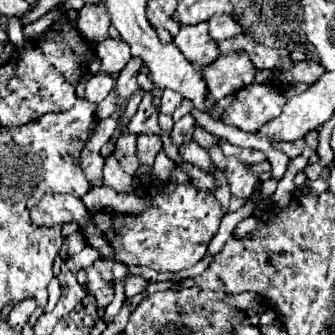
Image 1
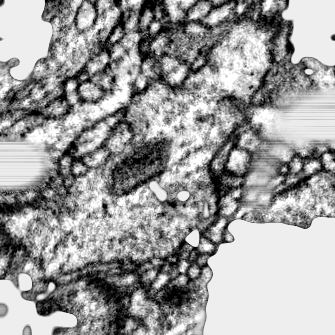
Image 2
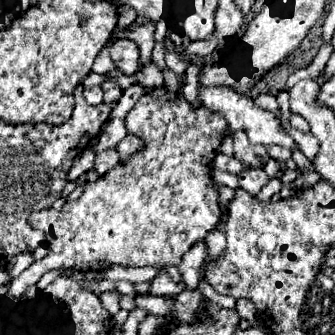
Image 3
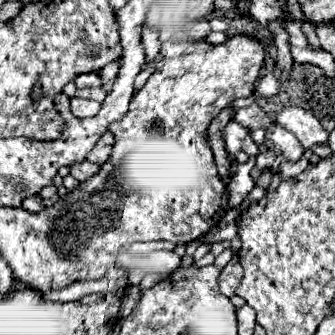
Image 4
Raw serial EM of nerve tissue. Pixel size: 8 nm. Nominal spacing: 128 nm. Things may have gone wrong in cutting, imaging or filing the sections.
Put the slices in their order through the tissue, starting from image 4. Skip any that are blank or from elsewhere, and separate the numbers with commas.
4, 2, 3, 1

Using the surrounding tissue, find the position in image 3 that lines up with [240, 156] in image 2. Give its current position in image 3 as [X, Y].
[238, 157]

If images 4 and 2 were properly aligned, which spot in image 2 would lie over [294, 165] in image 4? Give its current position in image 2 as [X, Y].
[294, 184]

